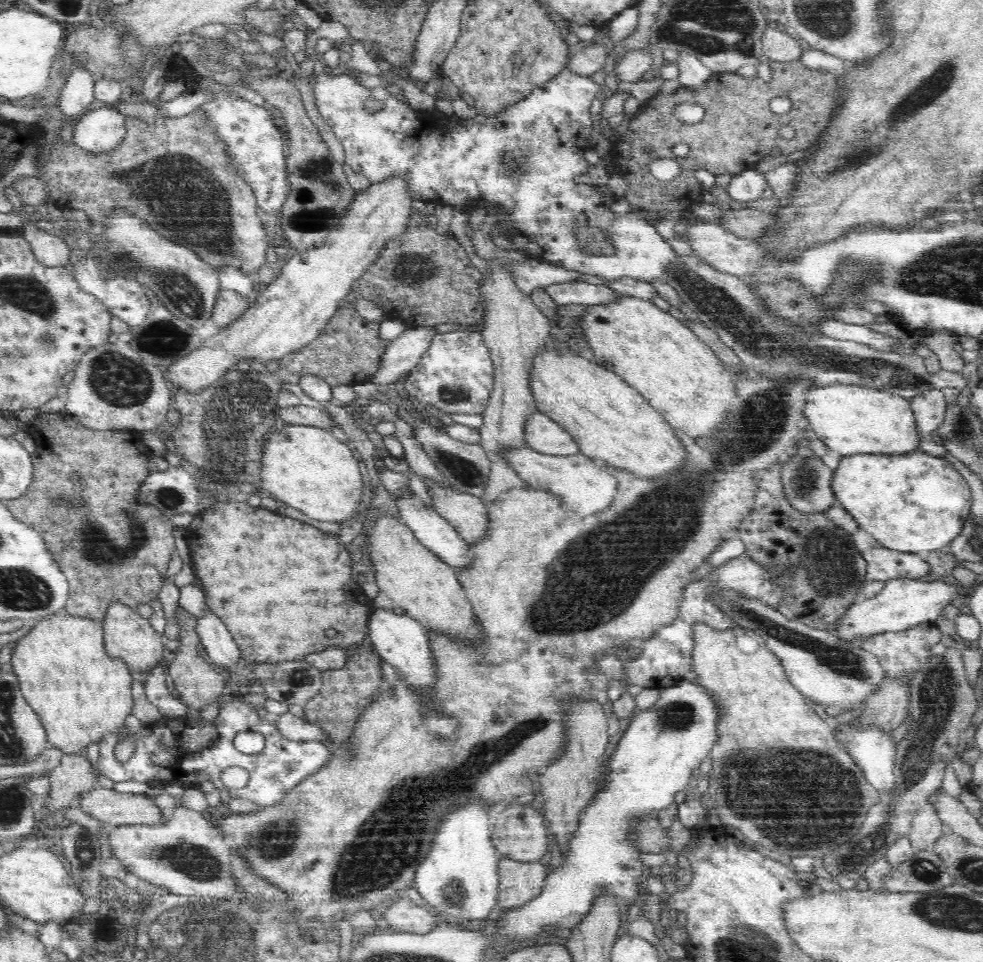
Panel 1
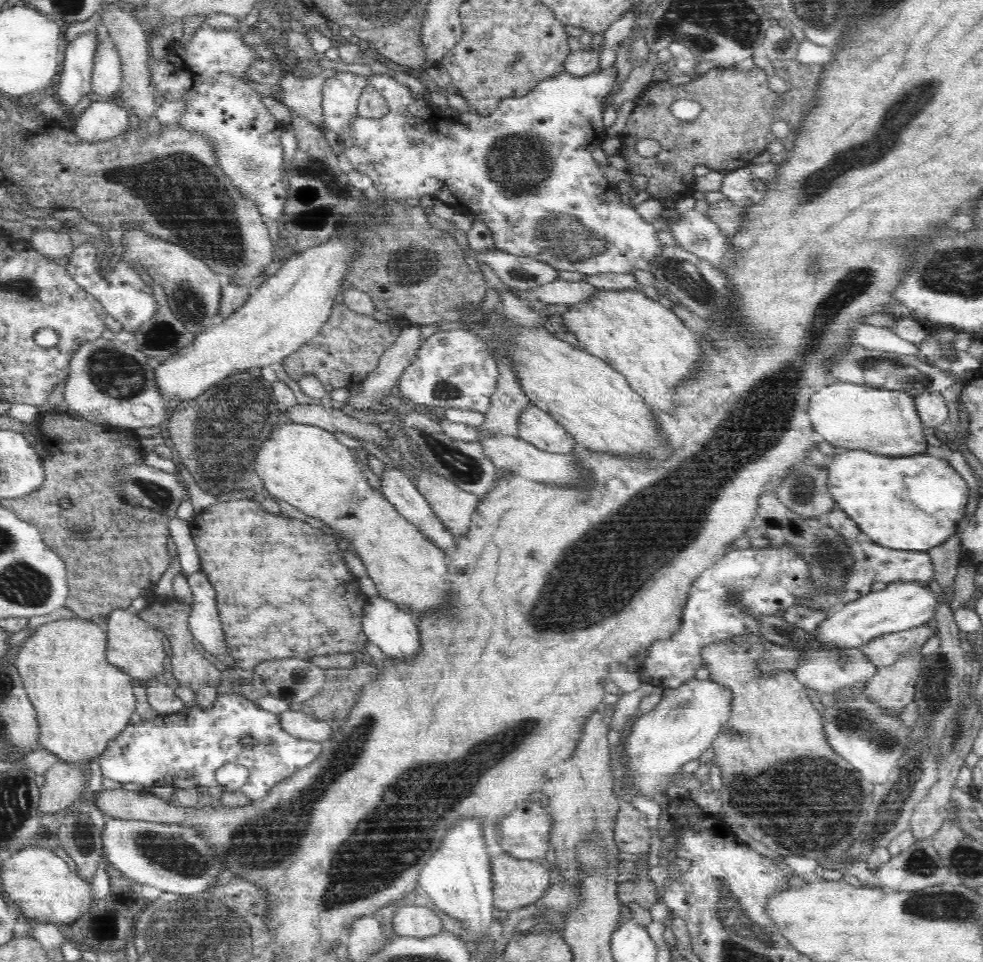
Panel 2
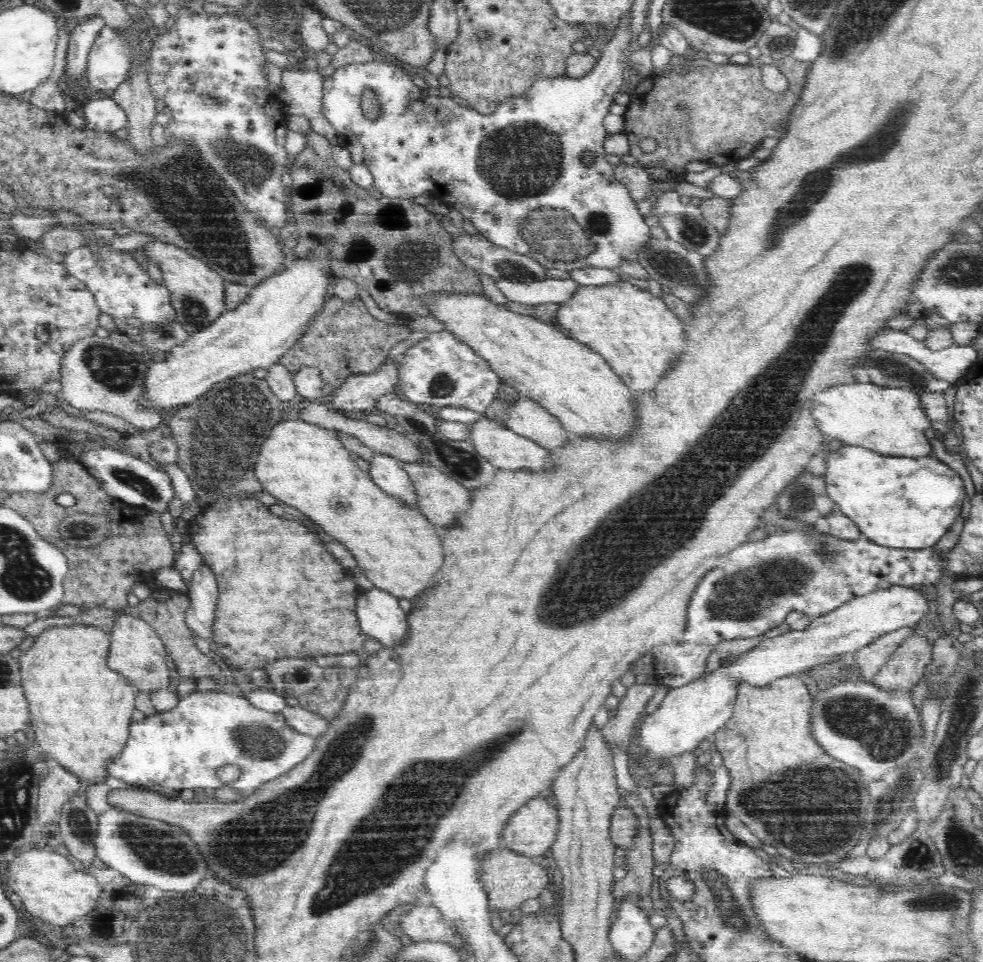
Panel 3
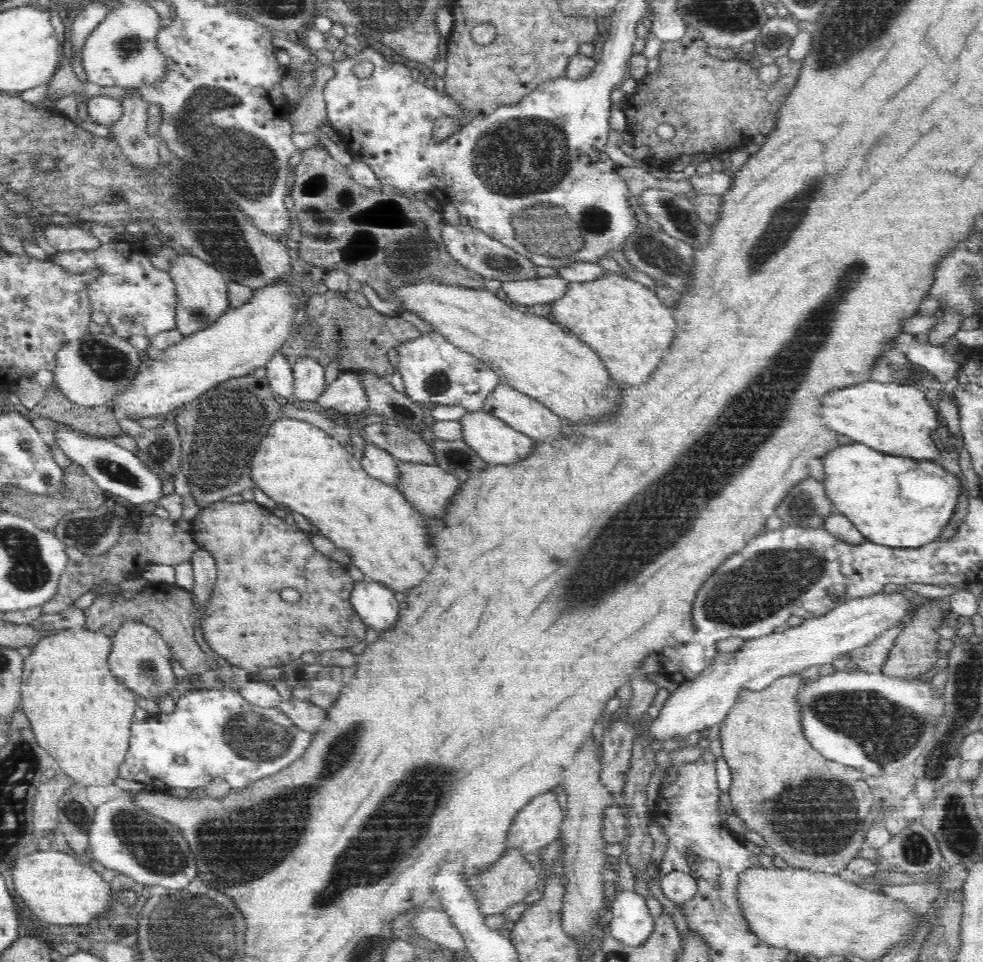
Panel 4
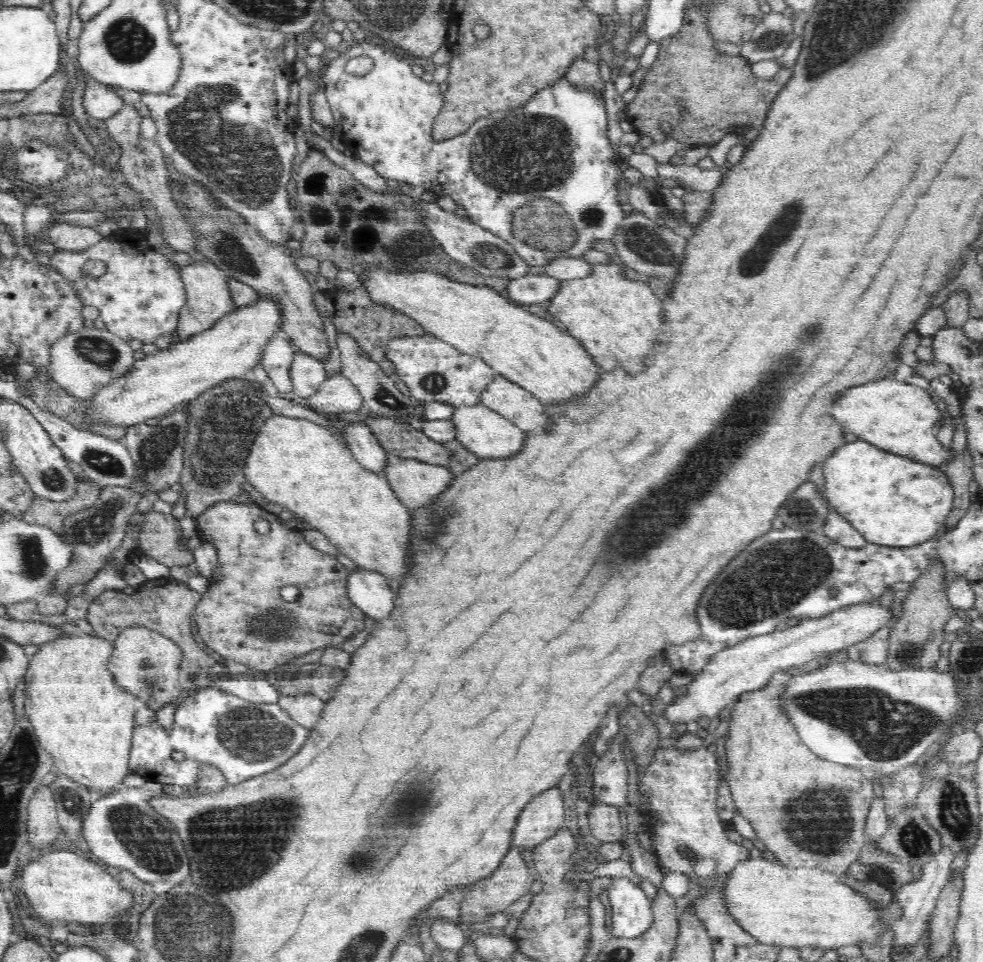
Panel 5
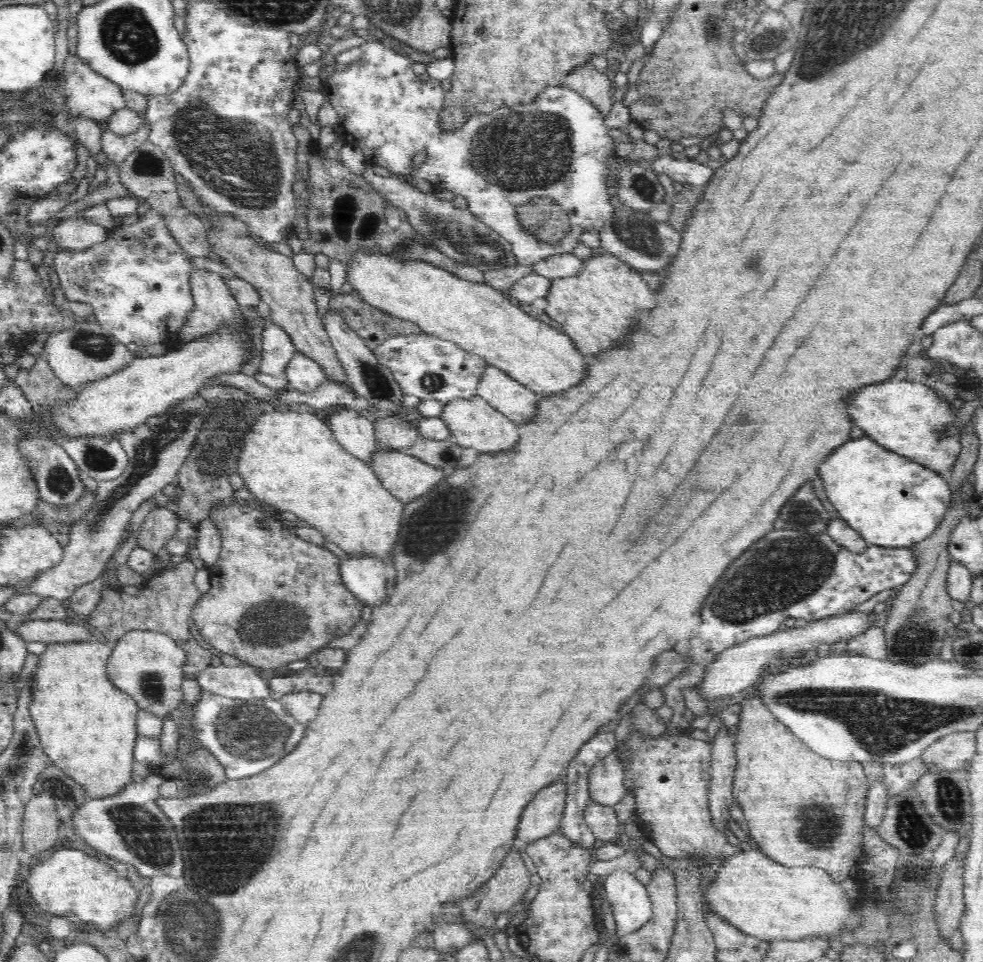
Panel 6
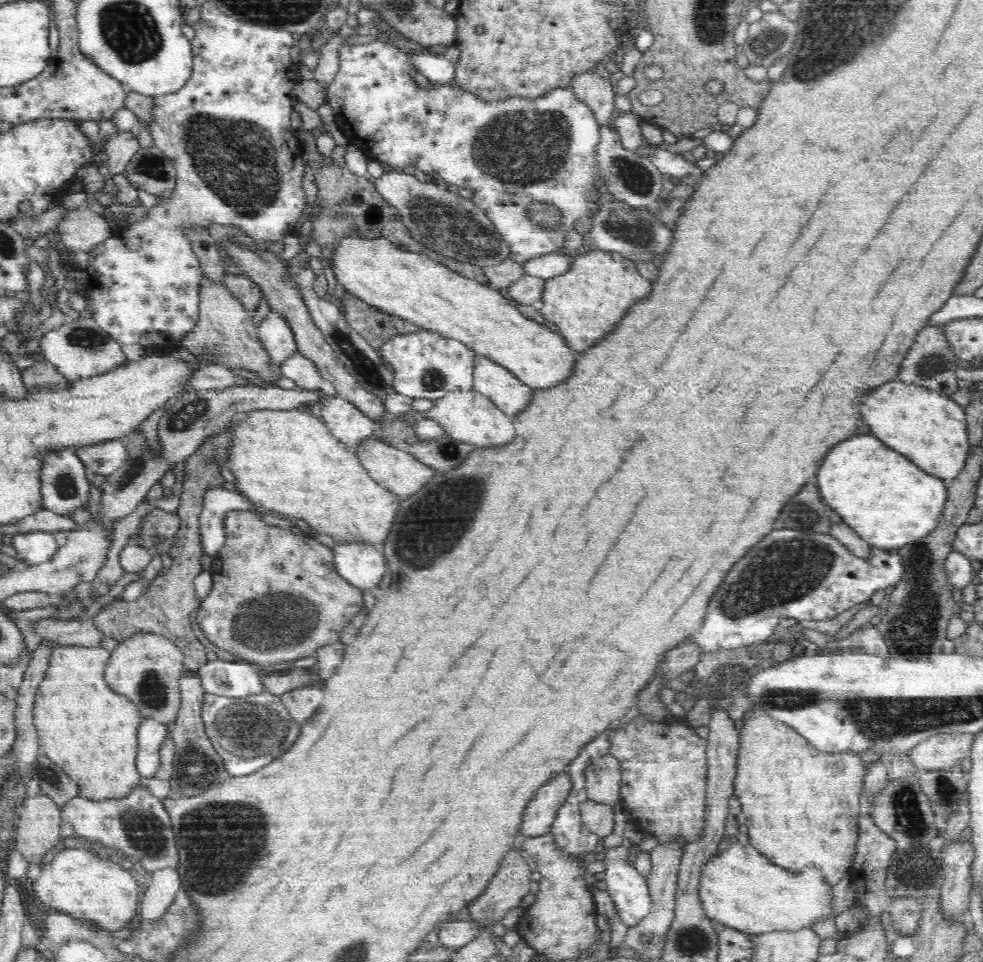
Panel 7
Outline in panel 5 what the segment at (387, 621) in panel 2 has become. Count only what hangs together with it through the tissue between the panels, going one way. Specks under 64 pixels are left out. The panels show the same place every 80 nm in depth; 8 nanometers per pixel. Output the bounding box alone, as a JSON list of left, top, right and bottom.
[346,569,394,621]

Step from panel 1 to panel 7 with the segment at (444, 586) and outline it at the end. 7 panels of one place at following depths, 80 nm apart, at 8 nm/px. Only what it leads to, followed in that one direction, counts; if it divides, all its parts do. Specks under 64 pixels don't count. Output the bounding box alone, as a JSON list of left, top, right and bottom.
[226,408,400,546]

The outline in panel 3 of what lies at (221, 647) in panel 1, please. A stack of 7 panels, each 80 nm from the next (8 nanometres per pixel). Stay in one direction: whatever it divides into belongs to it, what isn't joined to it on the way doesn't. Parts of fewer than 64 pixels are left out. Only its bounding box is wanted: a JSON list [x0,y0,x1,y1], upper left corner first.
[185,563,218,647]

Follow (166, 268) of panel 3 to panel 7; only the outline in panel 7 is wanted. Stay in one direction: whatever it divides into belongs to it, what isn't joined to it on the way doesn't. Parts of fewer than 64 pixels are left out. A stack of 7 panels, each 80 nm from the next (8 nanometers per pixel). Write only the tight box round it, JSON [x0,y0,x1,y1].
[182,278,280,386]

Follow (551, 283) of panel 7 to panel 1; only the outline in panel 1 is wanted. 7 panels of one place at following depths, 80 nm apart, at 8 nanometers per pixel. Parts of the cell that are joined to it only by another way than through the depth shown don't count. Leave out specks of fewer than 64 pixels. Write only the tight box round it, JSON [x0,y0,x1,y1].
[582,294,730,434]

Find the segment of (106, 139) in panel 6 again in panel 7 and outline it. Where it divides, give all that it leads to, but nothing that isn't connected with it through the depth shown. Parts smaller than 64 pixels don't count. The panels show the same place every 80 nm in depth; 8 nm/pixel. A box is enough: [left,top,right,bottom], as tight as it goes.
[103,131,141,176]

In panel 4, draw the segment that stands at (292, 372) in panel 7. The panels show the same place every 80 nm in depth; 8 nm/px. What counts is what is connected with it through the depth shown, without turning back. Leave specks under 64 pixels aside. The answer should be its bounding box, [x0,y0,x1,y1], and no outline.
[292,358,325,401]

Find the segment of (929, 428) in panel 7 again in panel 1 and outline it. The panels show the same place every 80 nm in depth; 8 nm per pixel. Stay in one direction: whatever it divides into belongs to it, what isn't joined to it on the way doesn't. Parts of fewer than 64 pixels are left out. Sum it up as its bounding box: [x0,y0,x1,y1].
[806,384,920,457]

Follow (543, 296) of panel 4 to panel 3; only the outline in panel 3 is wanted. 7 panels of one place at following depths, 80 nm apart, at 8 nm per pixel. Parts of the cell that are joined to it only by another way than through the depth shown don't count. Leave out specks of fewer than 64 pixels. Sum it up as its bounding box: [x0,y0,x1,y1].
[496,278,580,305]

